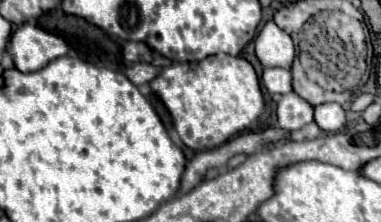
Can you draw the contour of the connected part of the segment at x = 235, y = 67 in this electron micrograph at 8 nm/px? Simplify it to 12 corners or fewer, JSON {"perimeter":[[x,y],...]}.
{"perimeter":[[217,53],[151,81],[181,141],[227,143],[265,111],[253,65]]}

